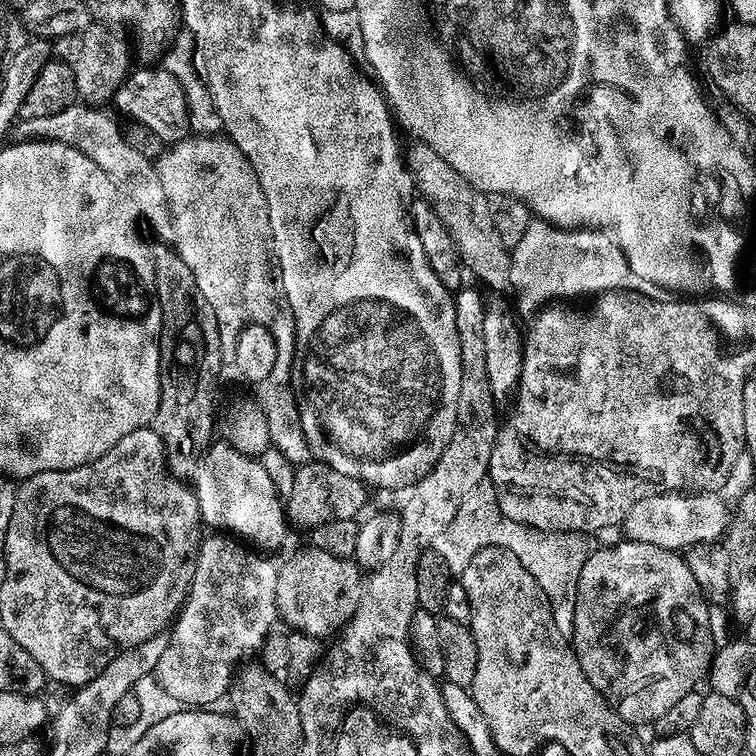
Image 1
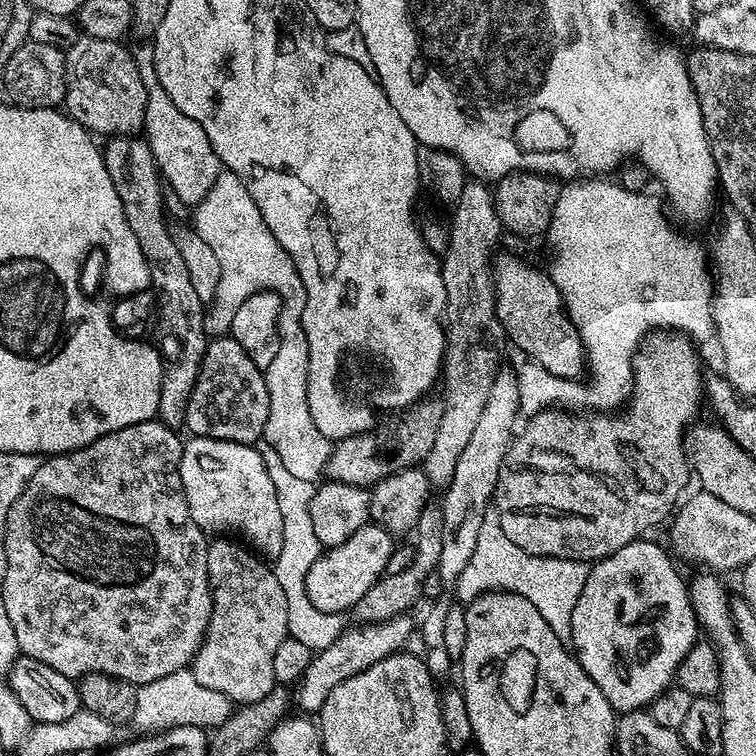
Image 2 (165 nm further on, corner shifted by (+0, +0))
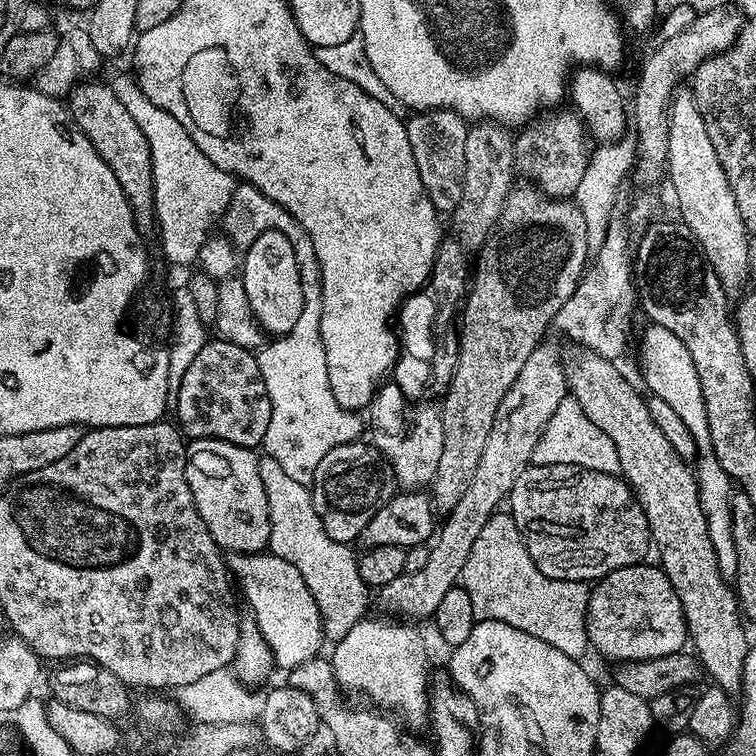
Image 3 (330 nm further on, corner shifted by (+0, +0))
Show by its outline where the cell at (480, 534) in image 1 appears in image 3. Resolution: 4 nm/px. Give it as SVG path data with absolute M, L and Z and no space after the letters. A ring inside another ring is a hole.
M497 510L482 526L482 534L478 534L474 550L466 558L462 586L470 594L477 620L497 620L518 626L542 638L542 642L550 642L550 646L567 656L580 658L584 651L589 651L589 585L578 580L546 578L534 558L530 558L524 539L507 511Z

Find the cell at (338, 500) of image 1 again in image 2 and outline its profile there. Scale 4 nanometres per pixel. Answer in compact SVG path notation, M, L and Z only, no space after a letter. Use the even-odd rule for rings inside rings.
M432 399L417 400L399 414L393 415L389 424L381 423L371 430L349 434L345 440L339 441L328 459L327 479L371 489L379 480L385 480L391 472L401 472L403 468L423 465L434 446L434 437L437 436L438 426L442 423L444 409L443 399Z

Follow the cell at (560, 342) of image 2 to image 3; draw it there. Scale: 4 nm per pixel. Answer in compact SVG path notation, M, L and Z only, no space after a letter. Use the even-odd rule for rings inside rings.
M584 350L581 356L566 368L568 377L568 391L571 399L582 406L582 414L614 442L618 450L618 462L620 463L619 475L623 477L632 495L642 506L642 510L648 519L648 531L654 552L660 555L659 567L670 578L670 586L674 586L674 594L678 594L678 602L682 602L682 614L688 627L688 639L695 655L700 661L700 667L705 673L712 675L711 683L723 692L736 694L741 691L744 682L744 663L750 647L750 641L744 637L744 624L742 609L736 599L735 591L719 573L718 560L715 558L714 546L710 542L710 534L707 533L707 524L702 505L699 501L699 486L696 484L696 476L690 467L689 461L674 450L670 438L658 430L658 422L650 418L647 399L616 369L613 361L602 358L596 353Z

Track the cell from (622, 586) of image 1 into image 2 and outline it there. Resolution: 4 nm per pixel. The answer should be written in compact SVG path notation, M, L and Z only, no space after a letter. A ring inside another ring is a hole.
M641 538L630 542L626 546L622 546L622 550L610 554L604 560L595 561L595 563L589 567L586 586L582 586L582 594L578 594L578 603L574 606L574 618L570 618L570 626L572 627L572 639L570 644L574 649L576 661L583 666L586 670L586 674L590 674L594 686L598 686L598 690L602 690L602 694L606 694L606 702L610 702L610 706L620 714L647 709L649 705L651 705L652 700L658 698L658 694L662 694L666 691L673 681L675 681L676 671L682 662L682 658L686 658L688 651L698 642L698 625L696 623L694 606L690 600L690 594L688 593L688 584L686 580L680 577L679 570L672 565L673 557L669 555L667 551L664 553L654 541L648 539L649 538Z

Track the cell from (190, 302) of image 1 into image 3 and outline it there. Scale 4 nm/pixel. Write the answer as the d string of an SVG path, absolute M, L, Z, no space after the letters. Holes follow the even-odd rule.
M85 78L75 84L66 97L66 107L82 134L90 138L90 146L98 150L98 158L102 158L102 162L114 170L114 178L118 178L118 186L122 186L122 194L126 194L128 205L132 207L137 228L144 234L153 231L156 228L156 207L152 197L150 146L138 122L134 122L130 115L130 110L118 102L118 94L114 94L111 83L99 84L96 78Z

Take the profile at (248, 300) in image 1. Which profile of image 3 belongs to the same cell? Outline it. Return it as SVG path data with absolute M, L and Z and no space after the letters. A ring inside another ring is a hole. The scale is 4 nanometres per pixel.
M239 183L222 217L222 230L226 238L237 251L244 252L253 244L254 238L267 229L278 229L291 238L302 285L302 313L294 330L285 336L275 337L255 353L266 382L266 394L272 403L270 426L266 426L262 448L295 482L308 486L314 478L314 470L318 470L318 462L322 462L322 458L326 458L334 446L355 444L363 437L360 436L363 432L365 435L366 420L359 411L342 407L338 398L334 398L334 390L330 390L330 378L326 374L326 350L322 346L320 333L322 286L314 242L310 242L310 236L306 230L302 230L302 224L296 222L288 211L282 210L252 184Z

